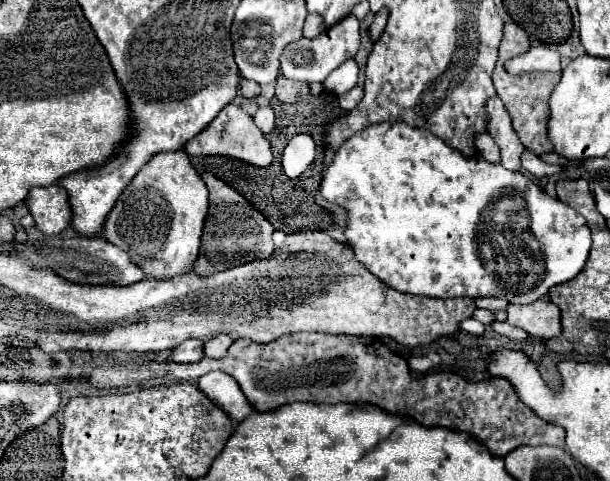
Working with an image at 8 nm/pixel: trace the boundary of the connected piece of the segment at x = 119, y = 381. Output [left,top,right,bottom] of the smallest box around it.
[90,333,564,457]

